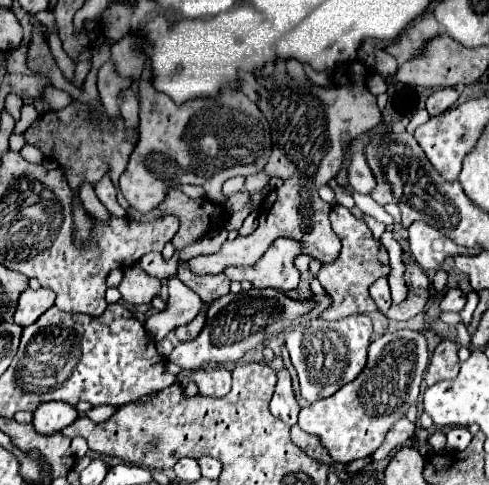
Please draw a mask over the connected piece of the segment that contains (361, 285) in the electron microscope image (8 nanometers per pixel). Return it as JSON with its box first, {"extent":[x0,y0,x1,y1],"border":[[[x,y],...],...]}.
{"extent":[317,205,389,321],"border":[[[343,205],[333,207],[331,211],[331,225],[333,231],[339,235],[342,247],[339,257],[329,263],[323,265],[317,279],[321,281],[321,285],[325,287],[325,291],[333,297],[333,305],[321,315],[327,321],[337,321],[341,317],[347,315],[355,315],[355,313],[365,313],[365,311],[375,311],[375,303],[369,295],[369,285],[381,277],[389,273],[389,256],[386,248],[375,239],[369,227],[365,225],[365,221],[359,221],[351,215],[349,209],[345,209]]]}

